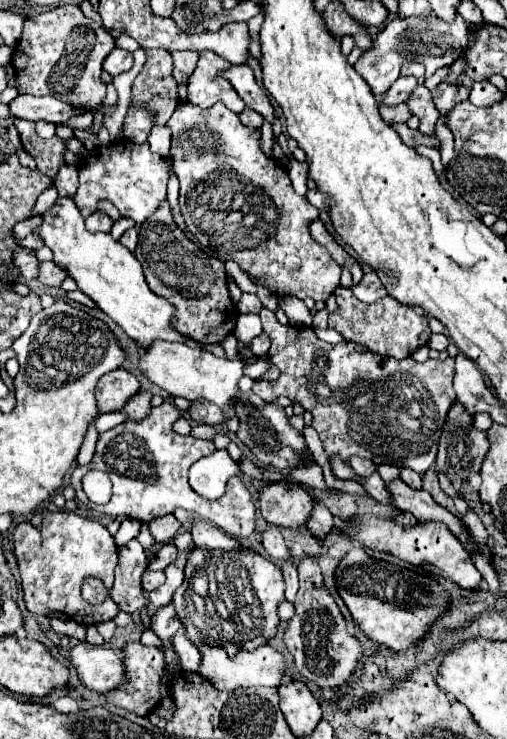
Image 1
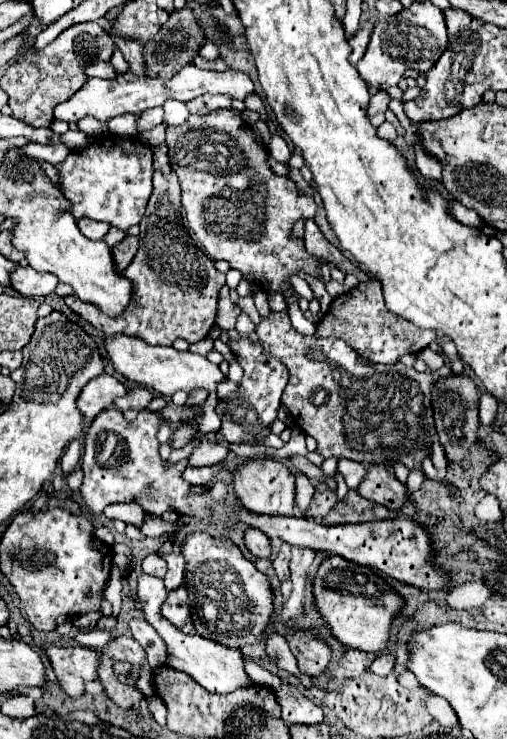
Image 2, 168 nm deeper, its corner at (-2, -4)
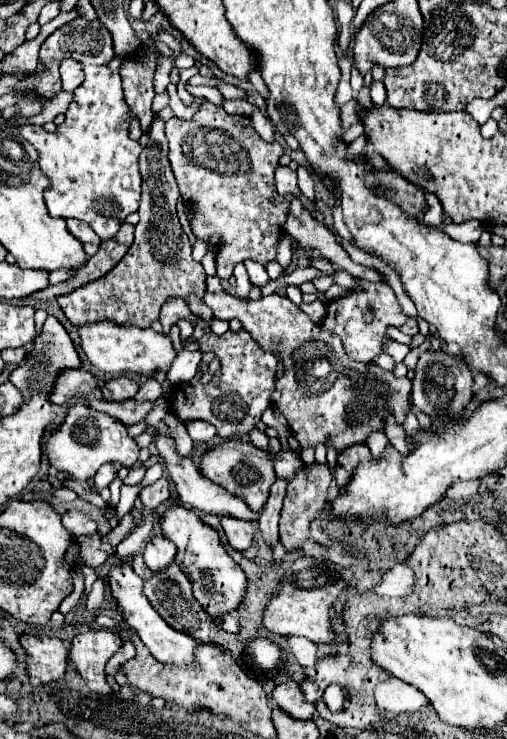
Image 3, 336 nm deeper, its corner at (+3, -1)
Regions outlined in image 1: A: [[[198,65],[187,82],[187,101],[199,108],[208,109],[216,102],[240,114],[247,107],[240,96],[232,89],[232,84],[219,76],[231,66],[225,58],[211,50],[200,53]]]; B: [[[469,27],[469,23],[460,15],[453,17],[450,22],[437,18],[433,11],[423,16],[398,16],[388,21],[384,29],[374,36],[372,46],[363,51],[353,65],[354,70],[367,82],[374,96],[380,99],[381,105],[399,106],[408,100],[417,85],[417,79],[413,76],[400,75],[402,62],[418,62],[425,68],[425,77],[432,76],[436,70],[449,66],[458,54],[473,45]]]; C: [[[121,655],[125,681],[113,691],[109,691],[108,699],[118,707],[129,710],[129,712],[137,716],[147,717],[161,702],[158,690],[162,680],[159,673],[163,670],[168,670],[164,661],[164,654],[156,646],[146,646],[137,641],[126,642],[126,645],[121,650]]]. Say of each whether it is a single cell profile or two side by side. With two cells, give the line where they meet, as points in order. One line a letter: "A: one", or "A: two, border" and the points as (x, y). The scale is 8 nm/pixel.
A: one
B: two, border (400, 76), (389, 87), (379, 98)
C: one

